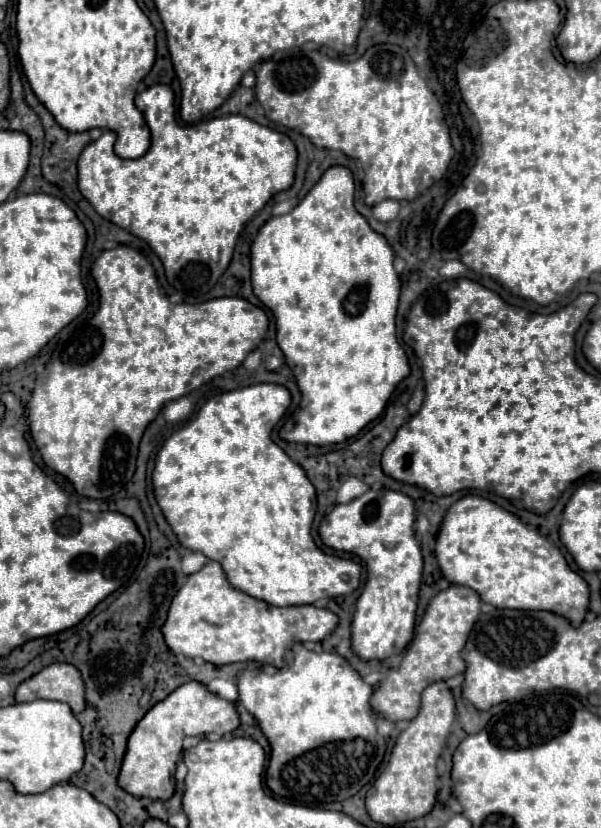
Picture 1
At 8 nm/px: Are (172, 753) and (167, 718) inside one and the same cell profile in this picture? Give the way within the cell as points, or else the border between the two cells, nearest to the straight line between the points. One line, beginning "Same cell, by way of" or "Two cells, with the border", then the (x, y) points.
Same cell, by way of (164, 736)

